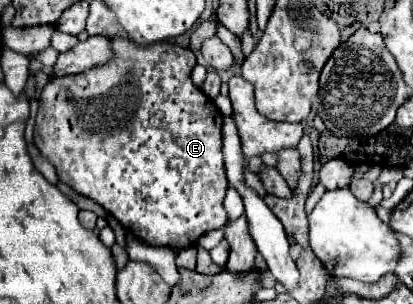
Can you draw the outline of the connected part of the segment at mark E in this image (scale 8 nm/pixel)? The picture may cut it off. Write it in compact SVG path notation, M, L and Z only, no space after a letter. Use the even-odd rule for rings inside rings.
M122 38L112 40L112 46L116 58L110 64L76 76L52 78L44 86L34 126L34 144L54 164L60 182L98 202L136 238L150 246L180 250L196 246L202 234L226 224L226 210L222 206L226 192L222 160L224 118L214 102L192 84L190 72L196 58L188 48L170 42L138 46Z

